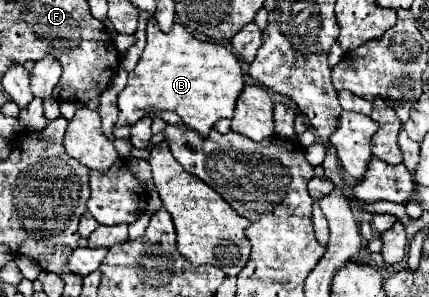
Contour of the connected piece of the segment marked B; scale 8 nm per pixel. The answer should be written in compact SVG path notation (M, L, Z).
M149 19L147 21L147 45L145 45L145 51L143 51L137 67L129 73L129 81L127 81L125 89L119 93L120 112L113 130L123 127L123 125L131 127L139 119L143 119L145 115L155 113L155 111L173 111L185 121L187 129L193 129L199 135L209 135L209 131L213 129L213 125L219 119L223 119L223 117L233 119L235 105L237 105L237 99L239 99L243 87L245 87L245 79L243 79L241 63L227 47L223 47L219 43L211 43L211 41L199 41L179 23L175 23L169 33L163 33L159 29L157 21Z

